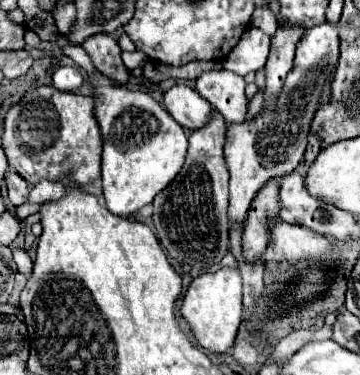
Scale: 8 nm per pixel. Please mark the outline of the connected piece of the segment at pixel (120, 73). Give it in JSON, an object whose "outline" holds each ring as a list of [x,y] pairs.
{"outline":[[[95,34],[83,42],[85,52],[91,56],[95,68],[115,80],[117,84],[127,84],[131,78],[131,70],[127,70],[121,62],[121,48],[117,40],[109,34]]]}

